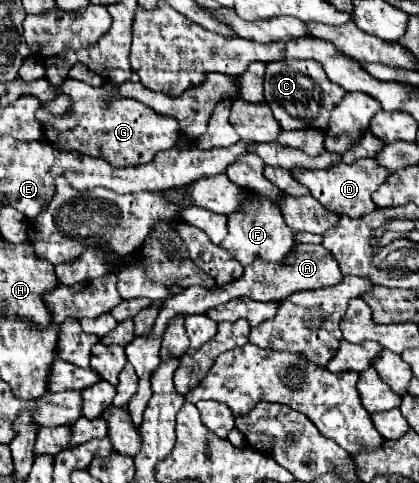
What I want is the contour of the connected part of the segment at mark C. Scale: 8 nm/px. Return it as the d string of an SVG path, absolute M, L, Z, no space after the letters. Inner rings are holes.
M283 59L275 63L267 63L265 67L265 85L263 85L265 103L271 107L275 119L285 131L291 131L297 127L327 127L327 117L335 103L333 99L343 99L345 93L347 91L343 87L329 81L323 67L315 61ZM311 101L315 101L313 107L311 107Z

